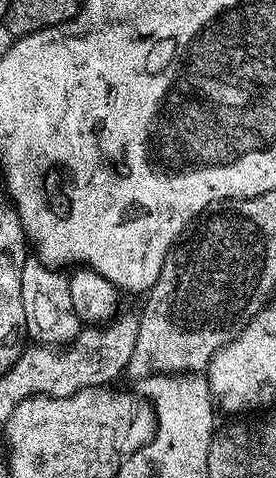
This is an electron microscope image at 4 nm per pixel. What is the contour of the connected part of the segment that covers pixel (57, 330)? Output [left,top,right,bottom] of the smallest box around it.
[20,256,84,347]

